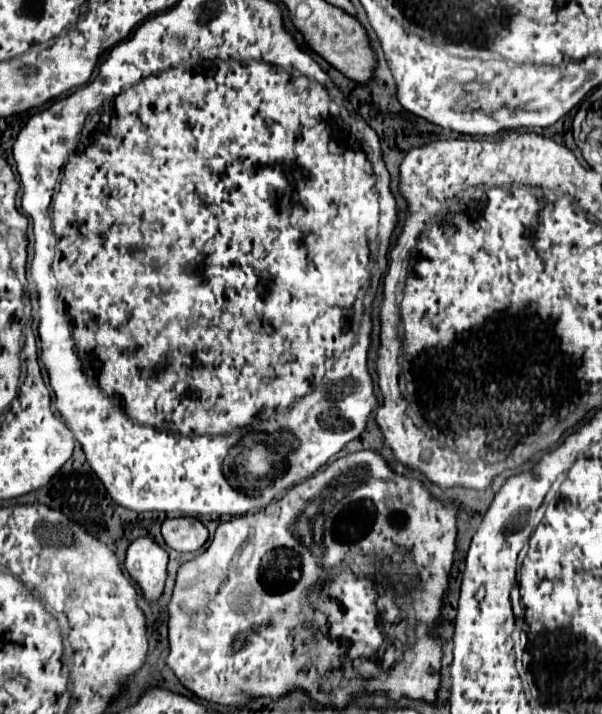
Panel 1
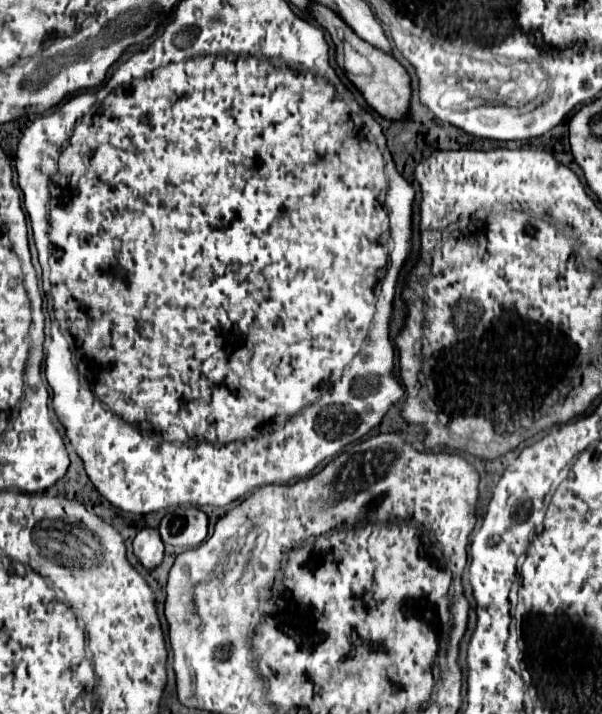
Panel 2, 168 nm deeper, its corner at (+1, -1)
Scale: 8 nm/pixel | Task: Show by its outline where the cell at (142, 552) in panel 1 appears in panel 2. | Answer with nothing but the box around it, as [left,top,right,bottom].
[132,529,164,571]

